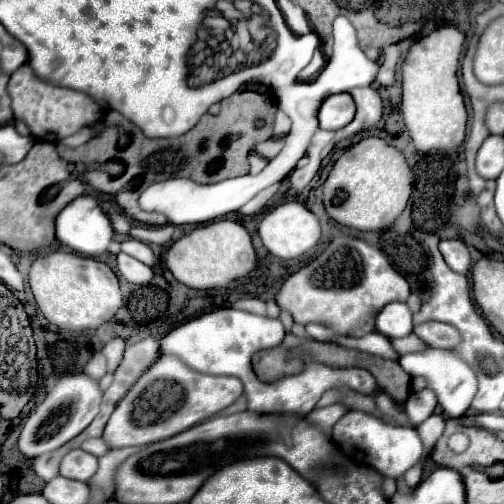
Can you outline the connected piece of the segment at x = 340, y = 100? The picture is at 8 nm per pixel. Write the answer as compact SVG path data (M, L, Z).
M333 94L323 100L319 108L319 128L321 130L339 130L341 126L353 120L355 106L351 94Z

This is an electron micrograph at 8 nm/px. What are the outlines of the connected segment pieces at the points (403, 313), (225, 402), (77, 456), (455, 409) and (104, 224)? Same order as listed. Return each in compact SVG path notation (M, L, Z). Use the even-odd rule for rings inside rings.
M391 302L377 316L377 332L387 338L403 338L409 336L411 330L411 310L405 302Z
M159 356L159 360L115 406L101 438L109 448L153 444L215 416L217 412L229 408L241 394L243 386L235 376L209 376L193 372L181 364L179 358Z
M77 448L71 450L59 466L59 474L65 478L73 478L73 480L81 480L87 482L93 474L97 472L97 456Z
M427 348L423 352L411 354L411 376L427 378L429 388L435 392L435 396L439 400L439 406L451 418L461 418L477 392L477 378L473 374L473 370L469 370L469 366L465 362L461 362L461 358L457 358L451 350Z
M83 194L57 214L55 236L73 252L95 258L107 252L113 228L97 200Z

